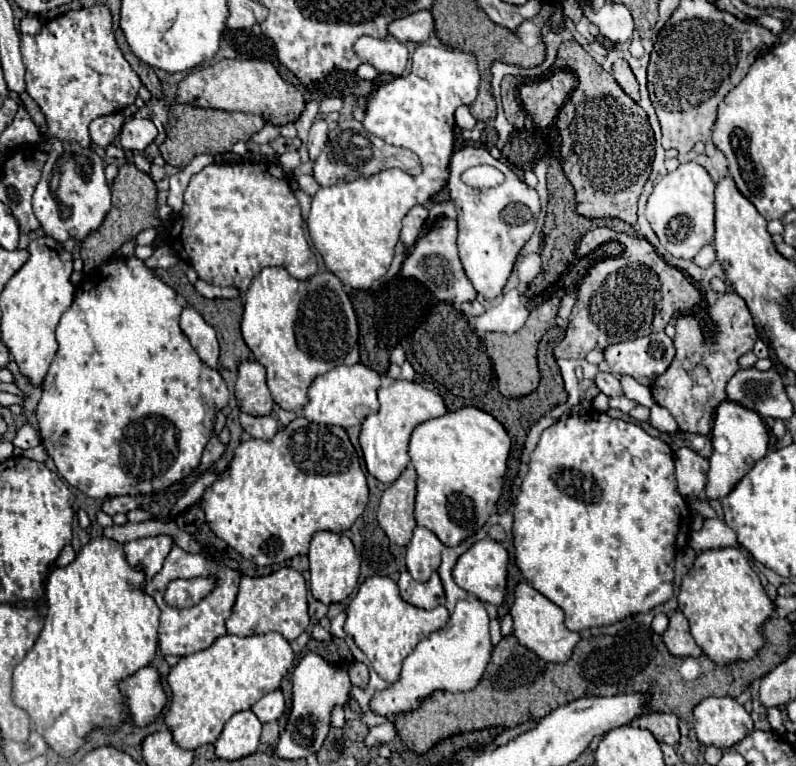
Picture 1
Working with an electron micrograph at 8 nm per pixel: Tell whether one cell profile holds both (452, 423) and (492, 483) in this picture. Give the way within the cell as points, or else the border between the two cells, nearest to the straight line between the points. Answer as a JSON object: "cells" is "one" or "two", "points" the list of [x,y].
{"cells":"one","points":[[466,440]]}

